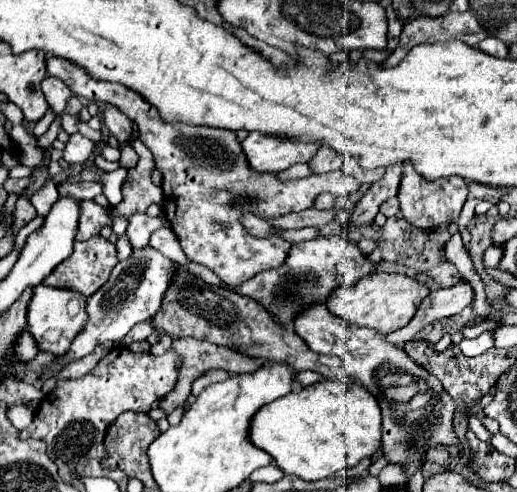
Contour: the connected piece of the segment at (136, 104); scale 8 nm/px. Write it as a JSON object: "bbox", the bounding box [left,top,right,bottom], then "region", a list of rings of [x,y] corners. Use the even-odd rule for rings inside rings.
{"bbox":[45,57,359,287],"region":[[[45,57],[47,75],[59,77],[75,95],[115,105],[121,113],[125,113],[133,123],[137,123],[139,139],[147,145],[147,149],[155,157],[155,167],[163,173],[163,211],[167,221],[171,221],[173,233],[179,237],[181,249],[185,251],[187,259],[209,267],[215,275],[219,275],[227,285],[237,287],[257,273],[265,269],[275,269],[283,265],[287,259],[291,243],[283,241],[281,237],[267,237],[257,239],[249,235],[239,217],[243,213],[255,213],[259,217],[275,217],[279,213],[293,213],[309,209],[317,195],[331,193],[335,197],[347,196],[359,189],[359,183],[354,177],[344,175],[339,171],[325,173],[325,175],[309,175],[305,179],[295,181],[277,181],[277,175],[261,175],[251,173],[243,161],[243,151],[239,149],[239,141],[235,133],[225,129],[213,127],[193,127],[193,125],[167,125],[159,121],[153,105],[147,105],[143,97],[123,89],[119,83],[95,81],[83,73],[77,65],[69,61],[59,61],[57,57]],[[241,197],[251,197],[255,203],[235,209],[235,203]]]}

